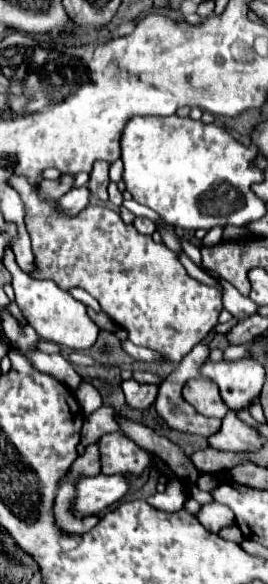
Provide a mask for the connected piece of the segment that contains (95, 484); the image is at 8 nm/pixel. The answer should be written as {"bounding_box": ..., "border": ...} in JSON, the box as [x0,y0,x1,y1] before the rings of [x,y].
{"bounding_box":[73,475,129,517],"border":[[[95,475],[77,481],[77,497],[73,497],[73,513],[77,517],[87,517],[103,511],[111,503],[119,501],[129,489],[123,475]]]}

